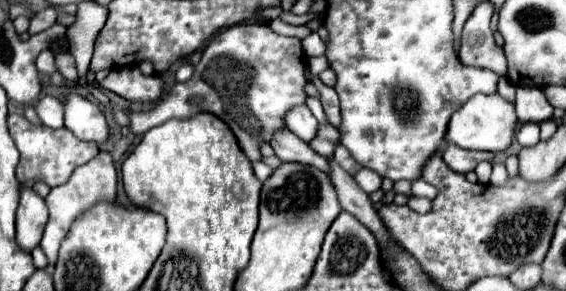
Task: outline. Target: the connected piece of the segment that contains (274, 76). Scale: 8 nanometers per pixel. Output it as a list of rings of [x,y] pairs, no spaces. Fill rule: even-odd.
[[[247,22],[247,24],[239,24],[239,26],[231,26],[227,30],[221,30],[219,34],[215,34],[211,38],[211,42],[207,44],[207,48],[203,50],[201,62],[195,66],[195,74],[191,76],[191,80],[183,82],[183,84],[175,84],[165,96],[161,96],[153,108],[149,110],[141,110],[141,112],[133,112],[131,118],[131,130],[135,134],[143,134],[153,126],[159,126],[163,122],[167,122],[169,118],[189,118],[197,112],[211,112],[215,116],[219,116],[221,120],[225,120],[229,124],[229,128],[233,130],[233,134],[239,140],[241,150],[245,152],[245,156],[251,162],[259,162],[261,160],[261,142],[271,142],[271,138],[283,130],[283,114],[287,114],[287,110],[305,104],[307,94],[305,94],[305,62],[307,56],[301,48],[301,40],[299,38],[289,38],[289,36],[281,36],[277,32],[271,30],[269,24],[255,24],[255,22]],[[199,96],[201,102],[193,104],[191,100]]]

